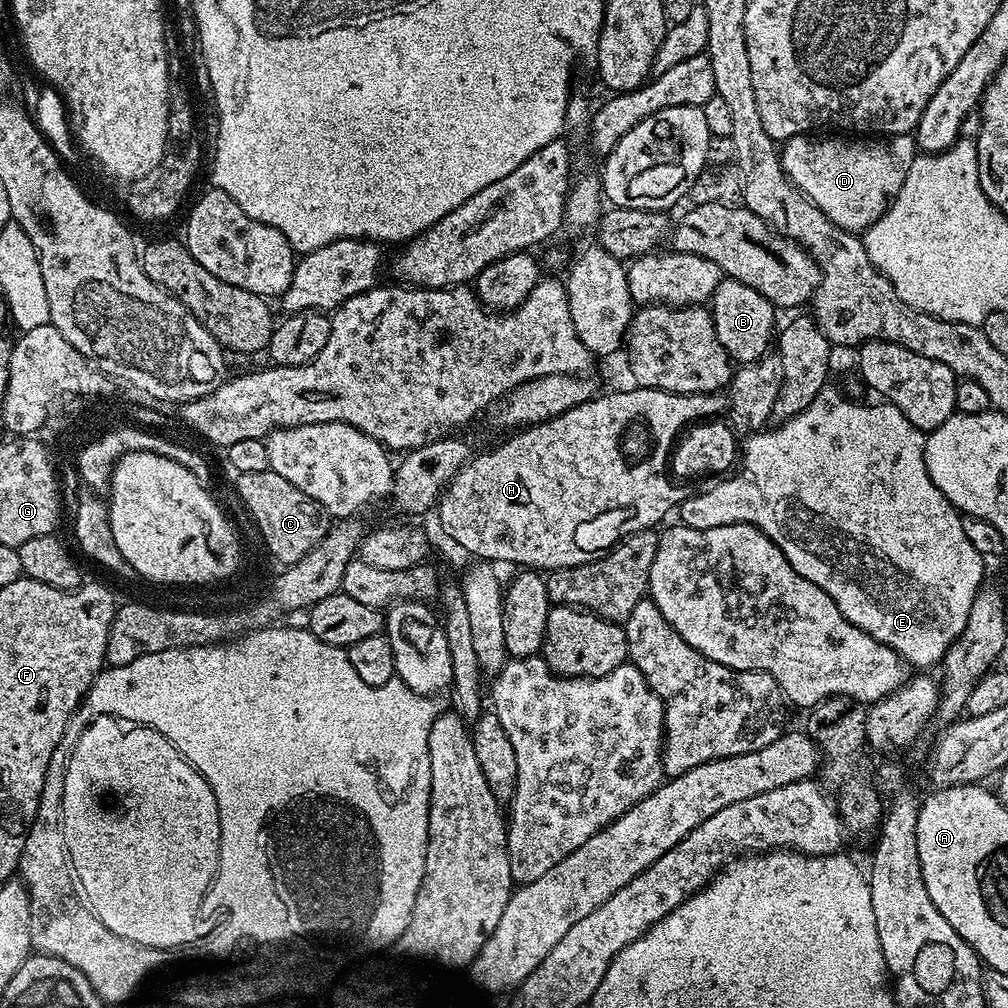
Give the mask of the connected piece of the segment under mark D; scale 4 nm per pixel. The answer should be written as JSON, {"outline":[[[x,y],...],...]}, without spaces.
{"outline":[[[816,134],[791,136],[783,141],[780,148],[780,161],[784,173],[794,182],[802,194],[806,194],[838,227],[848,232],[863,233],[888,209],[892,199],[902,190],[902,182],[906,182],[906,174],[910,174],[910,166],[916,161],[918,149],[911,135],[890,136],[887,138],[848,138],[852,140],[835,140],[832,136],[824,136],[819,140]]]}

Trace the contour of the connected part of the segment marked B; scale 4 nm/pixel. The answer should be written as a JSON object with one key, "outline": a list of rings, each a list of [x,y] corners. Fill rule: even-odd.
{"outline":[[[721,279],[720,285],[712,295],[710,311],[714,330],[718,334],[718,342],[722,342],[729,357],[737,365],[760,360],[769,351],[768,343],[771,340],[773,343],[774,333],[778,328],[778,323],[776,324],[778,312],[771,302],[762,298],[762,294],[758,294],[758,290],[750,290],[750,286],[737,280]]]}

